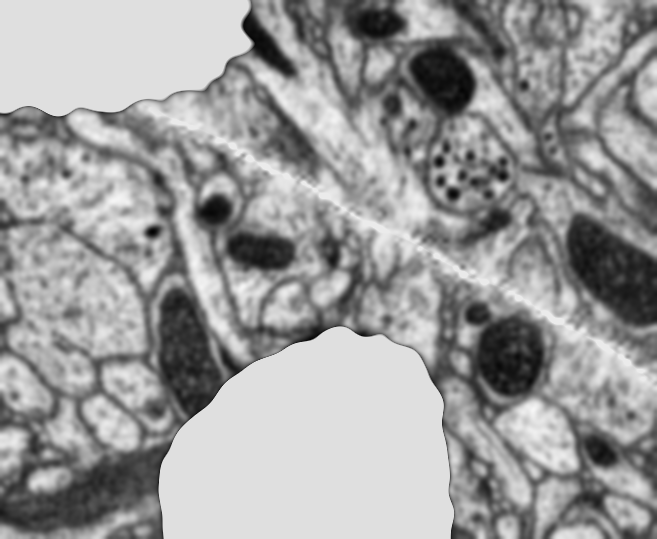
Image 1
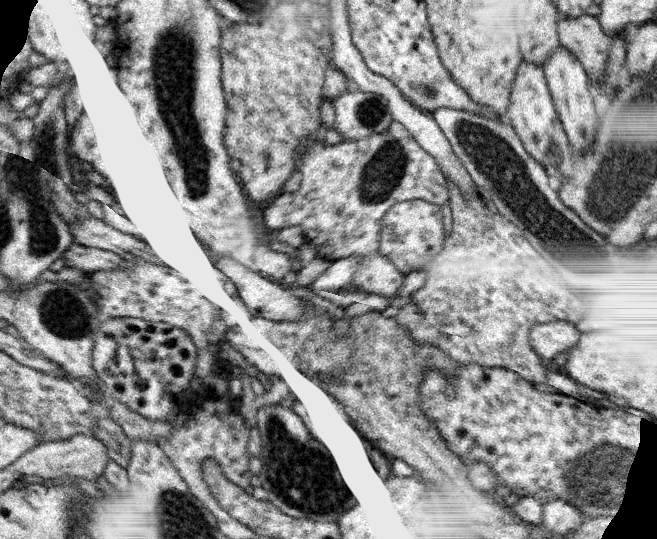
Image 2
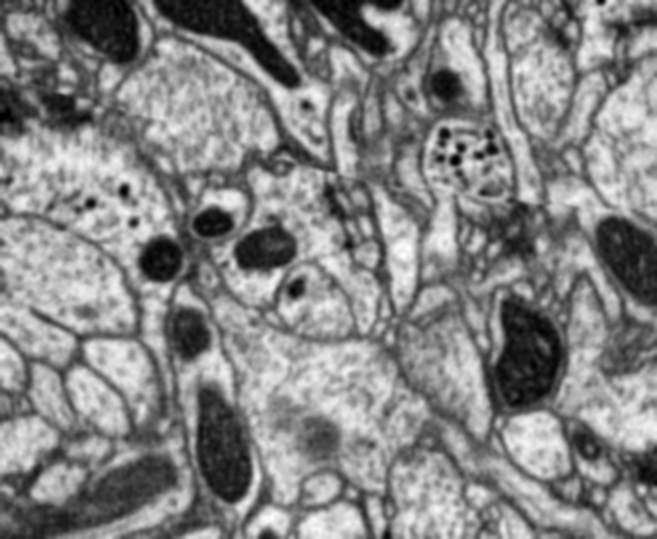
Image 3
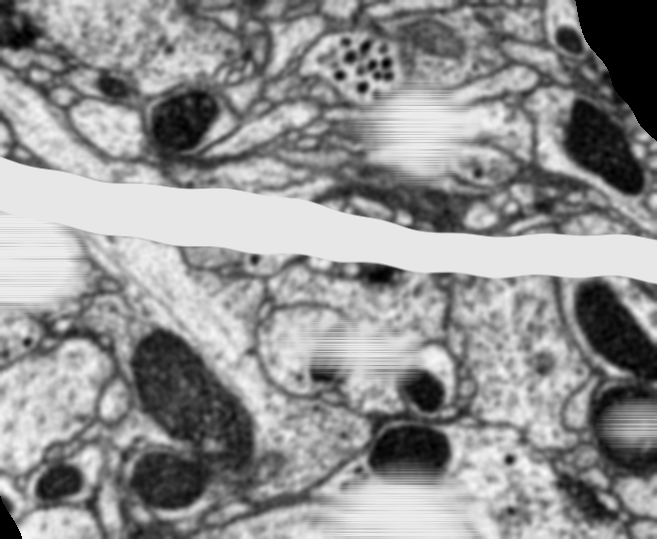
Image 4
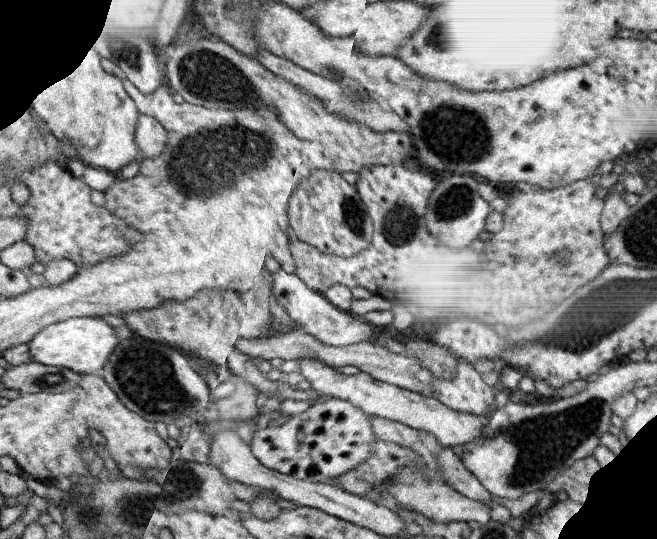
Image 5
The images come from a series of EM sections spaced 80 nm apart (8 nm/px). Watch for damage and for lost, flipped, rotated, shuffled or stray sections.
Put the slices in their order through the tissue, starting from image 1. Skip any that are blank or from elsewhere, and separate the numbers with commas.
1, 2, 3, 5, 4

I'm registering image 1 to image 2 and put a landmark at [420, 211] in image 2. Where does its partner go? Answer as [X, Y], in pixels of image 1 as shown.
[275, 304]

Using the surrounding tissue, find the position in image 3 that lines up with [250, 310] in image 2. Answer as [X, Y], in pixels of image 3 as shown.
[411, 223]

